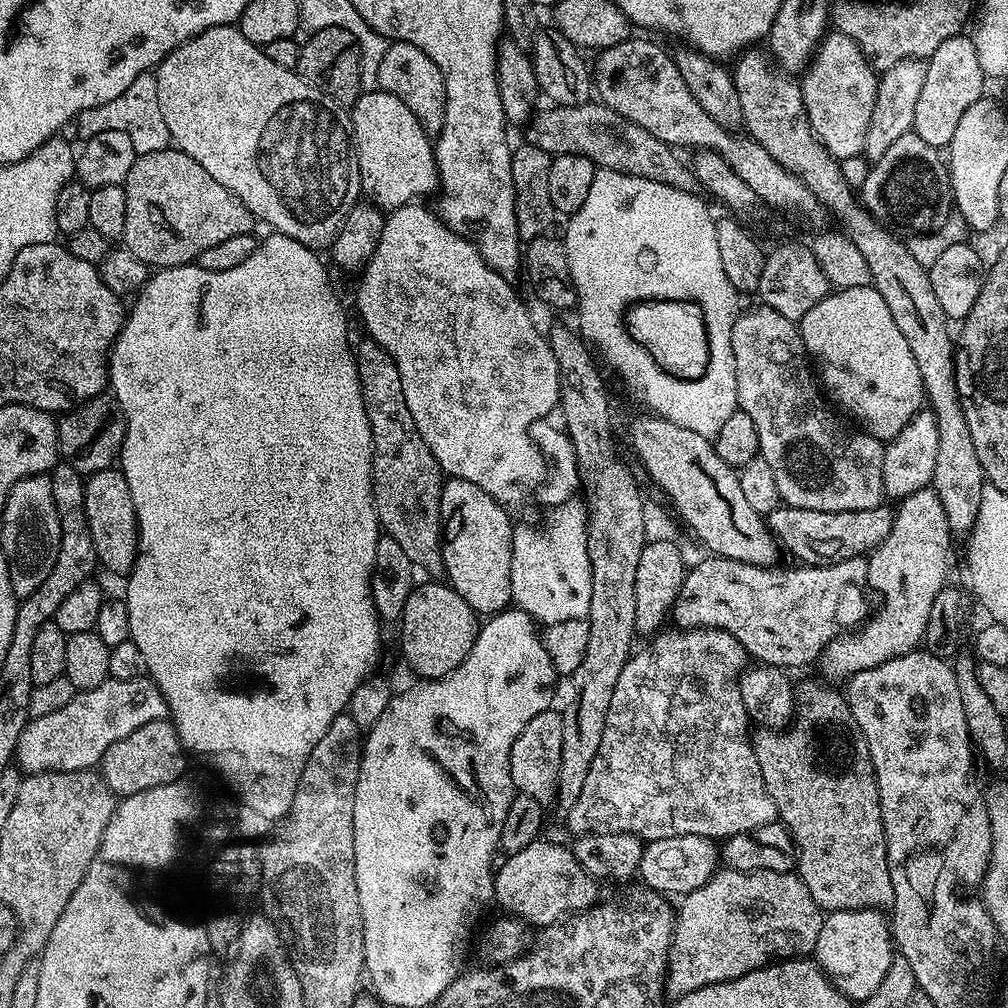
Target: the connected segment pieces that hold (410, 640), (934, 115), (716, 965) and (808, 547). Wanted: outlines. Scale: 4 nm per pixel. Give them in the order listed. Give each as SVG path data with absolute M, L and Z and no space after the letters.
M428 582L432 584L417 583L406 598L404 613L400 615L400 648L404 651L404 660L417 672L417 677L426 680L437 680L450 674L470 654L476 641L478 631L478 614L460 597L447 583Z
M968 34L946 38L946 42L942 42L942 46L938 46L938 50L934 50L934 54L927 57L926 63L926 82L922 85L922 94L918 94L918 106L914 106L912 131L918 138L922 138L922 142L930 142L930 146L944 150L954 138L954 130L958 130L958 121L962 114L966 114L966 110L970 110L970 106L974 106L974 102L978 102L985 95L986 77L981 63L978 62L974 42Z
M721 867L698 890L687 893L675 909L676 925L668 951L666 992L679 998L711 984L742 978L759 968L781 960L808 958L815 953L818 934L825 913L810 898L810 890L792 872L754 870L739 872L737 868Z
M781 506L767 513L766 523L779 547L796 559L793 561L804 566L823 566L871 554L891 534L894 512L887 506L850 512L823 512Z

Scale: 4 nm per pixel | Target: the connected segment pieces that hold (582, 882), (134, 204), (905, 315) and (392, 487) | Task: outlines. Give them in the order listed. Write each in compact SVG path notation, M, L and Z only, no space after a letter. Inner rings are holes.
M541 838L530 842L526 850L509 856L506 867L494 880L494 900L511 917L529 925L557 924L569 914L585 912L601 899L597 881L582 870L571 847Z
M169 146L157 153L137 155L130 172L123 182L126 194L126 230L122 241L123 247L134 254L149 269L173 268L199 261L205 250L219 246L221 242L234 238L238 234L249 234L253 231L254 217L251 210L241 202L226 186L214 182L190 154Z
M760 46L739 53L734 63L732 81L738 90L738 102L742 102L743 127L747 135L757 140L774 162L798 177L815 194L817 201L823 207L825 204L840 219L839 227L851 238L854 246L858 246L862 258L866 258L866 266L870 266L871 287L882 294L898 330L902 330L902 338L906 338L906 346L910 346L910 354L914 354L914 362L918 362L924 395L938 422L938 462L934 462L931 487L942 502L942 510L946 510L946 522L952 533L968 534L975 525L980 492L986 481L956 389L954 336L948 333L950 321L934 295L934 286L930 286L928 269L918 263L911 247L905 241L903 244L895 231L871 216L854 188L847 184L840 161L824 149L812 132L808 115L804 113L799 83Z
M363 338L364 340L356 340L354 351L356 353L356 369L358 370L358 378L360 379L360 389L362 390L362 402L366 410L366 418L370 422L370 430L372 431L372 501L376 507L376 517L380 520L380 527L390 537L394 538L394 542L398 542L398 546L402 546L406 558L410 558L410 562L420 571L429 572L429 577L436 578L443 573L444 570L444 549L442 547L442 525L440 522L440 499L442 498L442 486L445 482L445 475L441 472L438 462L434 458L434 454L430 454L430 450L426 446L426 442L422 442L422 438L418 434L418 426L414 426L414 418L410 418L410 409L406 406L406 394L402 394L402 378L398 378L398 366L394 362L394 358L390 358L390 354L386 354L386 350L379 344L377 340L371 338Z

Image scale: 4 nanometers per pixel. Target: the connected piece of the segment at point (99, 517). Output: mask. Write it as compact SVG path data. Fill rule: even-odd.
M119 467L98 470L85 479L84 509L99 567L121 574L131 572L136 561L140 531L136 521L134 498L130 498L130 488L126 486L126 478L120 473Z

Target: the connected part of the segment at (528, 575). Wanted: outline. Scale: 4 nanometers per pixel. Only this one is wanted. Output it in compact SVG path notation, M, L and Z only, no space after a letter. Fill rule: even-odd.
M579 499L567 500L565 504L555 505L539 532L536 528L512 529L512 557L510 558L510 590L515 607L530 614L537 625L566 622L570 618L585 619L590 610L590 554L588 553L588 509Z

